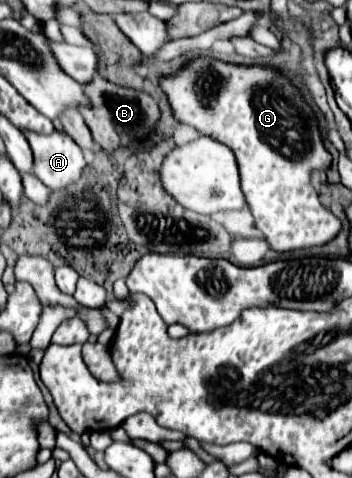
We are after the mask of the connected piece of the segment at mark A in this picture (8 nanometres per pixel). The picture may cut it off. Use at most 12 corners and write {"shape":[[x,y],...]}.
{"shape":[[26,133],[34,173],[52,191],[66,191],[88,167],[64,133]]}

